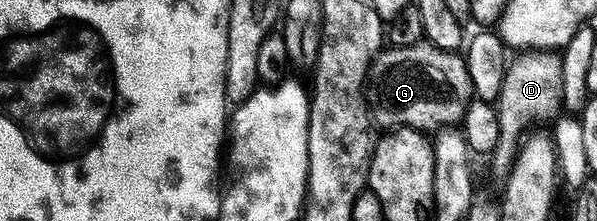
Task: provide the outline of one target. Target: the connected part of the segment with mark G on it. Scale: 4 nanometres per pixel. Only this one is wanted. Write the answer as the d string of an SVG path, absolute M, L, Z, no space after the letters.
M427 41L381 50L370 65L368 80L364 83L368 114L377 128L384 127L380 129L415 127L432 133L443 125L459 124L473 98L463 54L443 51Z

